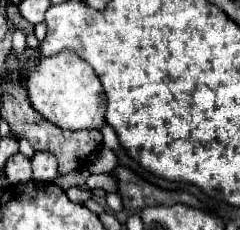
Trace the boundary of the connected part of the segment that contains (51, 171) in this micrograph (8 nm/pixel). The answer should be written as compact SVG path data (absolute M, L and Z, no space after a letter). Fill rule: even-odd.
M48 151L34 153L34 157L32 157L32 171L34 171L34 181L52 183L54 177L58 175L56 157L52 157L52 153L48 153Z

